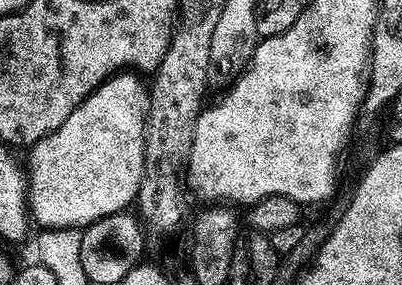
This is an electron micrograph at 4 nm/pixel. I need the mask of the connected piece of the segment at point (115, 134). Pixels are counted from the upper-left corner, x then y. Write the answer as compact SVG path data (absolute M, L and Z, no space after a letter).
M117 72L113 74L82 105L74 108L74 112L70 112L70 116L66 116L62 128L58 128L52 134L48 134L42 140L38 140L36 145L31 147L29 154L32 155L29 156L28 162L26 161L28 201L30 203L31 217L35 221L37 218L41 222L39 224L41 227L71 226L73 228L83 228L100 218L127 211L135 203L140 191L140 185L142 184L142 176L144 175L144 133L146 132L146 124L148 123L148 95L150 93L146 82L143 82L139 77L141 75L136 72Z

